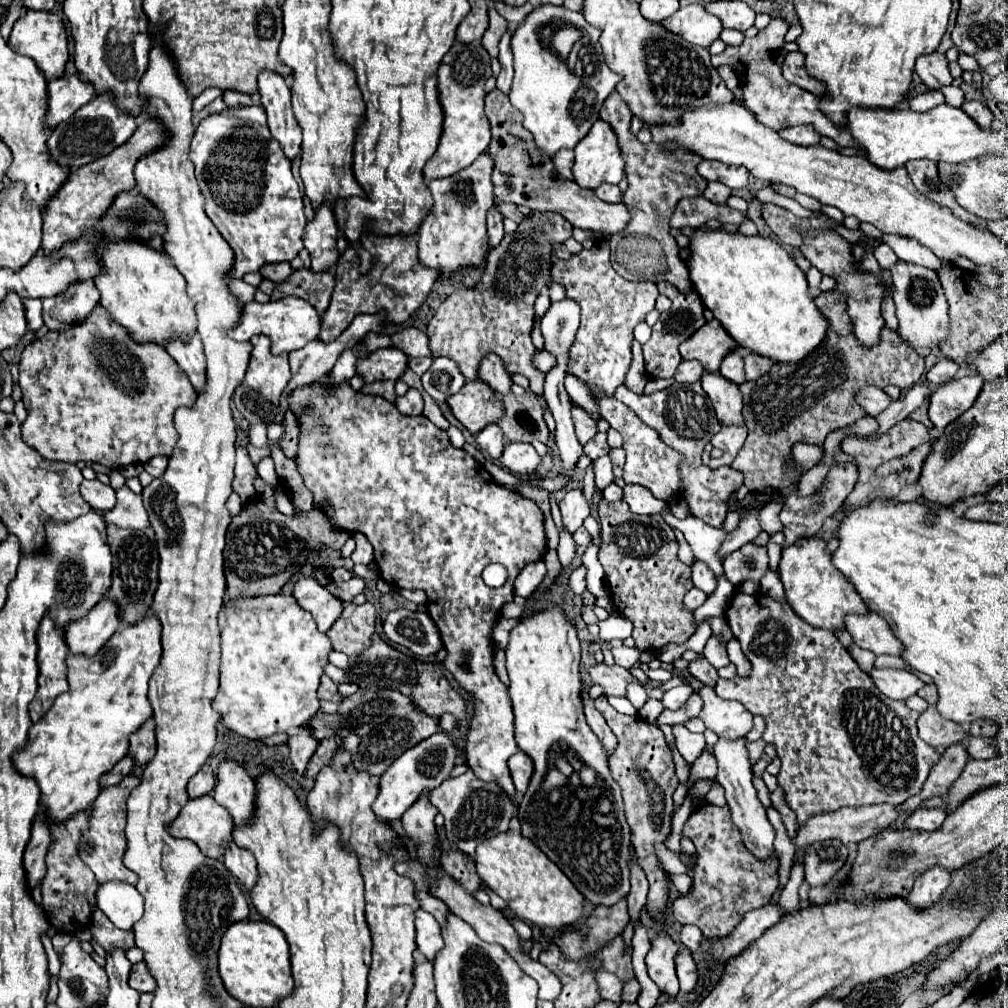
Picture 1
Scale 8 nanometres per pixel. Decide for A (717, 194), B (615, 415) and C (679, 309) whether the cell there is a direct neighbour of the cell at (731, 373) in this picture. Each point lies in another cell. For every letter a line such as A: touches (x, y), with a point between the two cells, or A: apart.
A: apart
B: apart
C: apart

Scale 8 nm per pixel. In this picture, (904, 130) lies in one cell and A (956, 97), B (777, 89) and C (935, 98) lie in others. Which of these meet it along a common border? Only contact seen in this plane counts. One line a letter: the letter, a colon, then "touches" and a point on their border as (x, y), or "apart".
A: touches (952, 105)
B: touches (851, 136)
C: touches (923, 110)

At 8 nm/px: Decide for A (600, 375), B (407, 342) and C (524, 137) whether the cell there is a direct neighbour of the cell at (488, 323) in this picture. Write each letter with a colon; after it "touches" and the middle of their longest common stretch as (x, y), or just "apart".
A: touches (550, 270)
B: touches (428, 343)
C: touches (557, 213)

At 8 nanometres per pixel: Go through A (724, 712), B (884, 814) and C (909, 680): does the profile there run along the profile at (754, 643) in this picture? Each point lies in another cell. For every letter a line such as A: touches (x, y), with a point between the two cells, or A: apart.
A: touches (736, 700)
B: touches (833, 811)
C: touches (881, 691)

